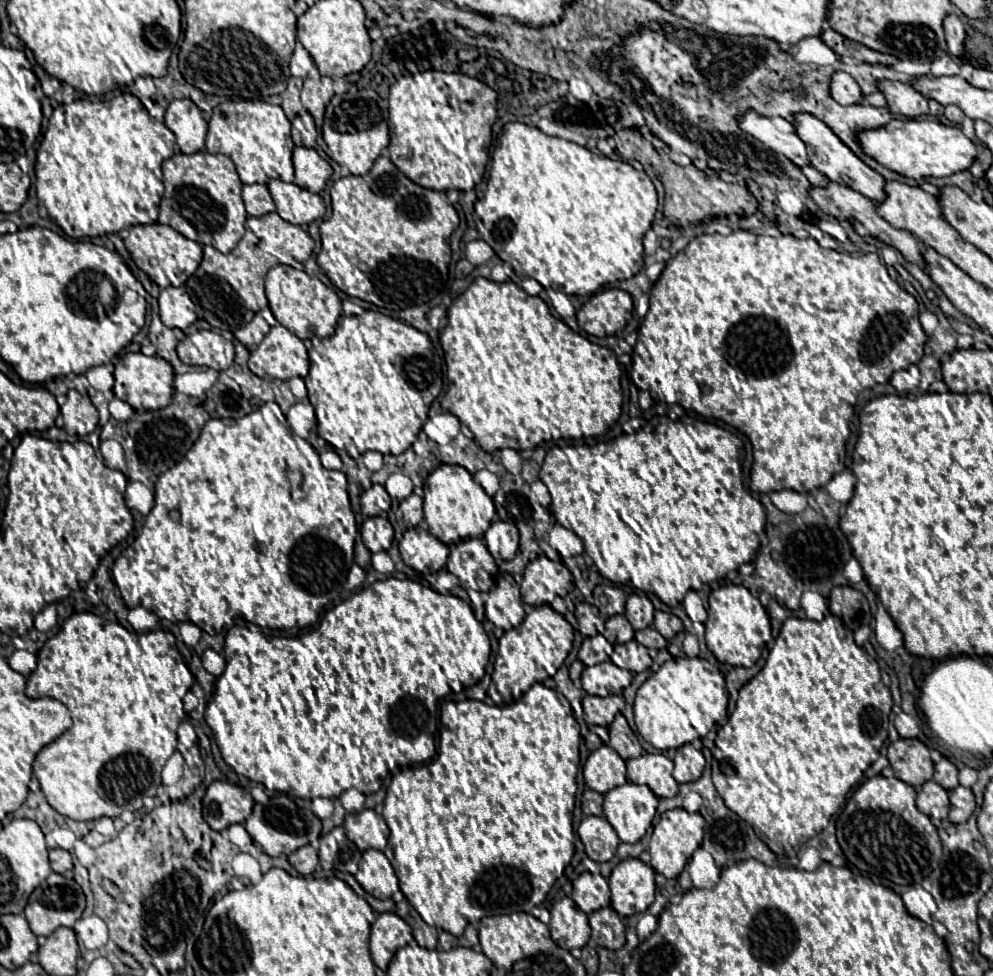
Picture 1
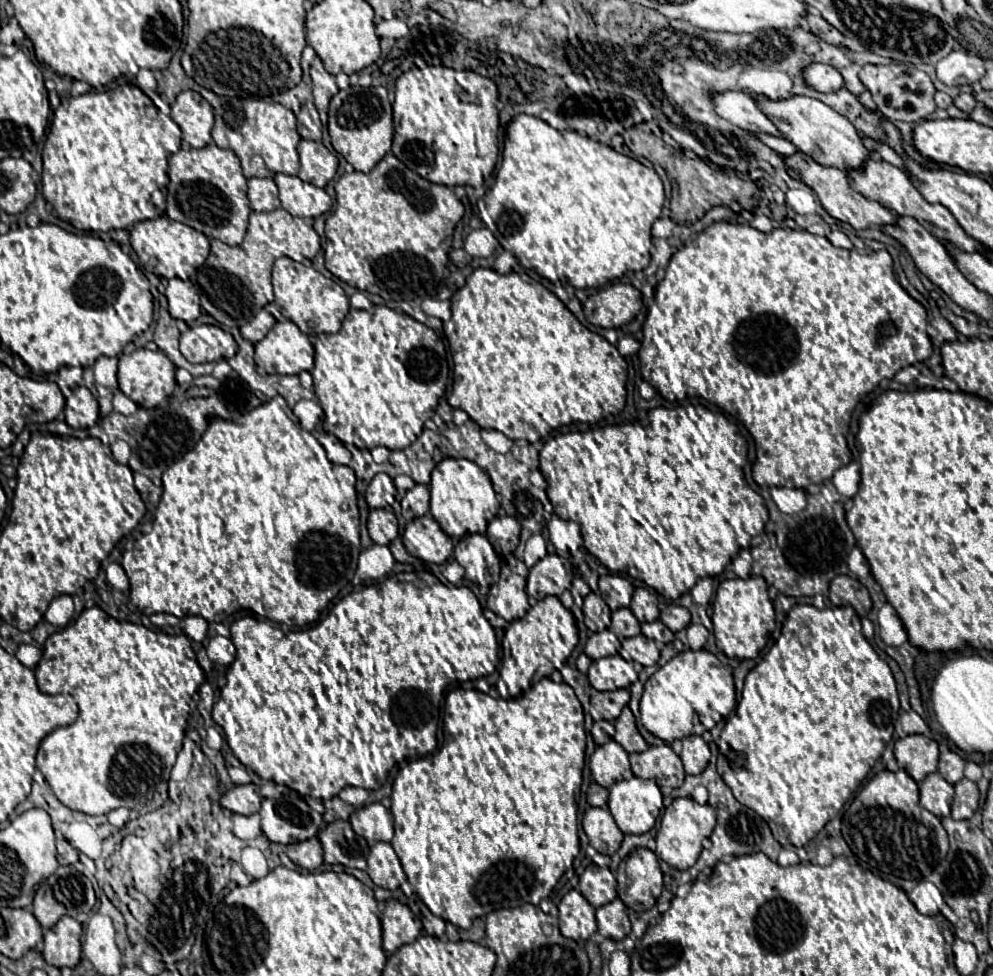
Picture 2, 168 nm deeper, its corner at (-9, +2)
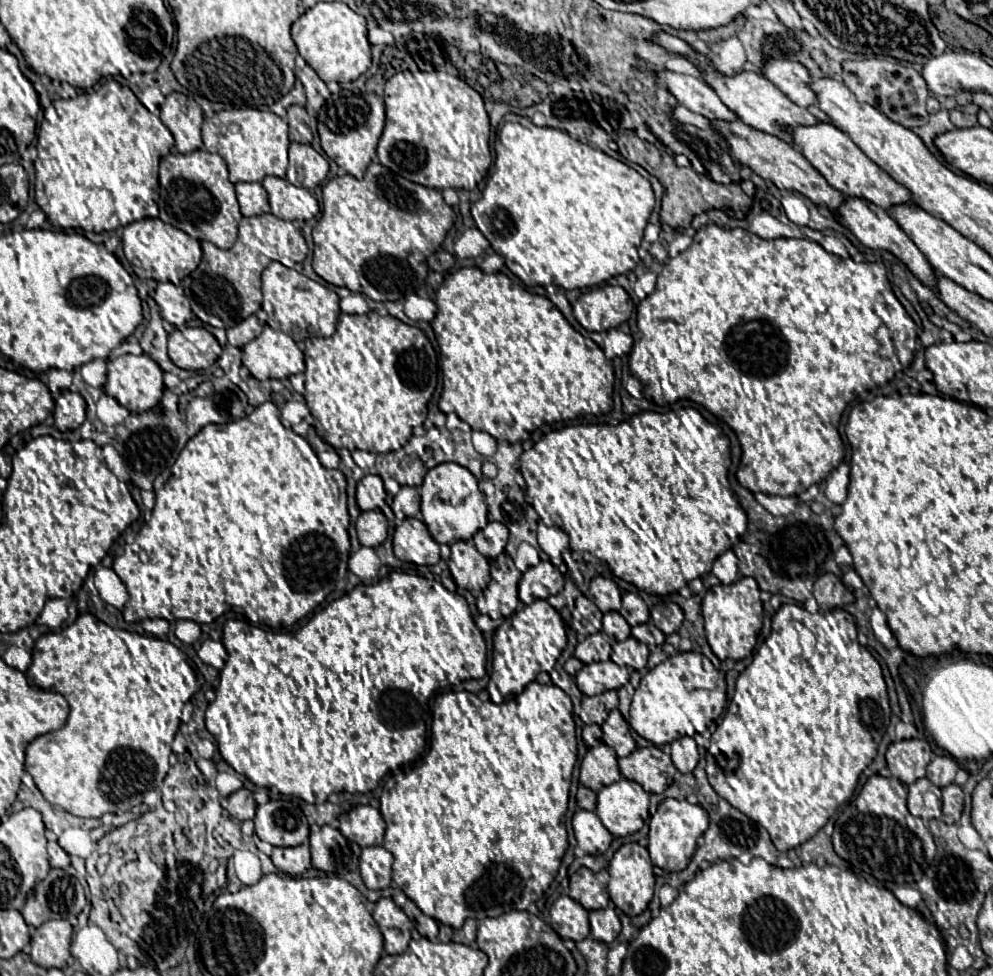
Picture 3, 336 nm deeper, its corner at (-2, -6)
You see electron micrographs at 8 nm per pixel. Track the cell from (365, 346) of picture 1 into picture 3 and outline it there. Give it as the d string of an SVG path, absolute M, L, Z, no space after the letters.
M375 311L365 315L341 315L337 331L331 337L307 339L305 365L305 401L314 417L317 434L335 449L347 448L350 452L361 449L389 453L401 449L413 435L416 422L413 415L427 413L427 401L437 385L437 357L425 333L419 327L407 325L391 315L381 317Z

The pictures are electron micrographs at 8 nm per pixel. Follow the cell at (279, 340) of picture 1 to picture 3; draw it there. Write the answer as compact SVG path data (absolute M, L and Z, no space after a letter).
M269 325L243 347L243 365L259 381L283 379L305 371L303 353L297 343L287 333Z

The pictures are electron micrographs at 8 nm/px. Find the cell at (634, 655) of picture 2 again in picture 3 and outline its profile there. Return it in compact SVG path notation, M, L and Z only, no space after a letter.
M629 637L612 645L611 660L619 666L642 670L647 665L649 653L646 644Z

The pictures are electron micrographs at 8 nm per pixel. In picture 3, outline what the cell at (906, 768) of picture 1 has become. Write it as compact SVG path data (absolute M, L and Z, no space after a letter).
M923 739L895 741L889 745L885 759L891 775L905 785L911 785L925 777L925 767L931 761L931 747Z

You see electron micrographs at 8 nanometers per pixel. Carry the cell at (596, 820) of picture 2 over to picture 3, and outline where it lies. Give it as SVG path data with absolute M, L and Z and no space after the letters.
M577 811L573 815L573 831L577 845L587 855L601 855L609 849L613 835L607 831L607 827L601 823L601 819L593 811Z

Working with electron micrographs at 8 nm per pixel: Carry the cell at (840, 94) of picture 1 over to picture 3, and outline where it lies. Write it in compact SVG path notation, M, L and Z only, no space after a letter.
M767 57L763 61L761 71L773 85L777 85L799 107L809 107L815 103L815 93L807 89L807 81L811 81L811 75L803 65L789 59Z

